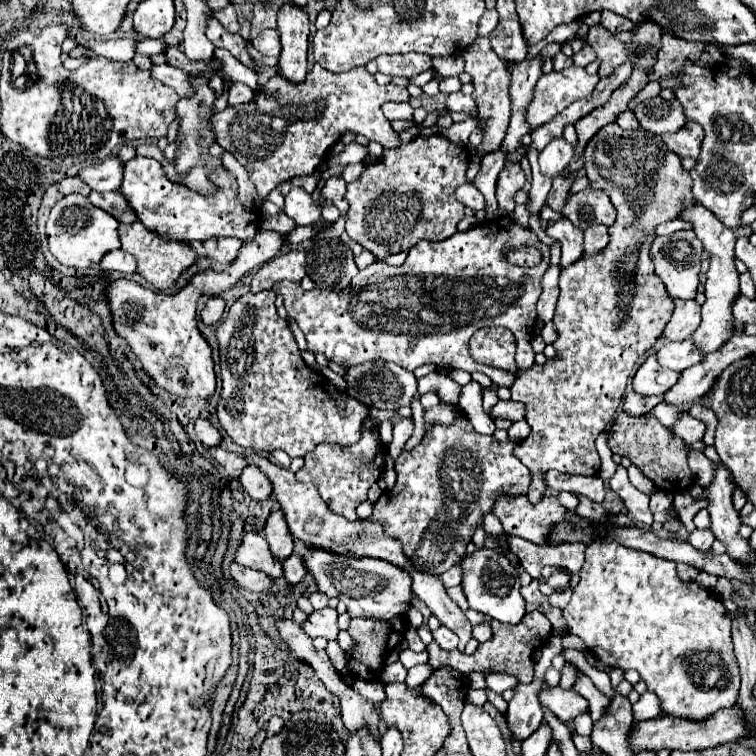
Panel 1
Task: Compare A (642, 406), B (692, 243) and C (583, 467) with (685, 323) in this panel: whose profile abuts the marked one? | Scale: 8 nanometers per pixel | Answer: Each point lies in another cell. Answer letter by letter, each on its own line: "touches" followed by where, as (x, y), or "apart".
A: apart
B: touches (682, 300)
C: touches (671, 316)

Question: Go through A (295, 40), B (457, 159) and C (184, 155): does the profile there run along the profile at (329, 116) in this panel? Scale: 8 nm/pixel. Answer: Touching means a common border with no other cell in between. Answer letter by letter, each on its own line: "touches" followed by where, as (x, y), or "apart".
A: touches (292, 81)
B: touches (393, 148)
C: touches (210, 129)

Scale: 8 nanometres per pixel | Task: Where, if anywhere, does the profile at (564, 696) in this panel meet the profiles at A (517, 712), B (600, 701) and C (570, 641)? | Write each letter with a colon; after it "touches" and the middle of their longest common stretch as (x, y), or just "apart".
A: touches (539, 699)
B: touches (583, 697)
C: apart

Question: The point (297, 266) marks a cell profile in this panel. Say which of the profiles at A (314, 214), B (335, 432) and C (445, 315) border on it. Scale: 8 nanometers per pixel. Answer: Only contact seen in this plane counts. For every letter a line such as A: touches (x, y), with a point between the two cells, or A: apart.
A: apart
B: touches (260, 291)
C: touches (290, 280)

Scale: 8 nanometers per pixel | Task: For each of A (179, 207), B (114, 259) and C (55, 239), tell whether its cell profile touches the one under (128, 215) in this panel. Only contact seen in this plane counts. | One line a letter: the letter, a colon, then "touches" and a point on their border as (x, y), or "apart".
A: touches (129, 204)
B: apart
C: touches (103, 209)

